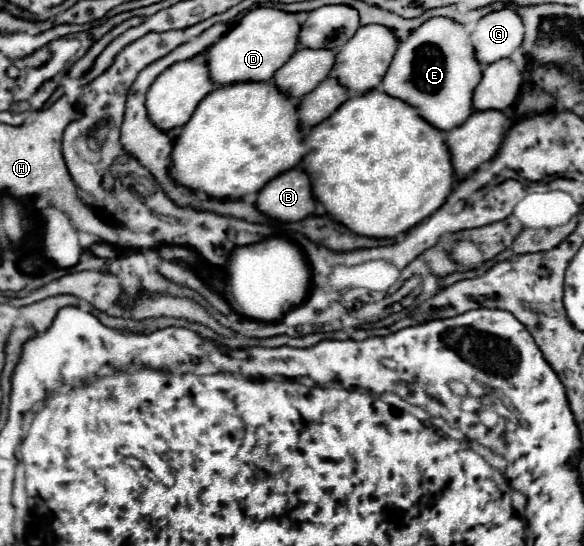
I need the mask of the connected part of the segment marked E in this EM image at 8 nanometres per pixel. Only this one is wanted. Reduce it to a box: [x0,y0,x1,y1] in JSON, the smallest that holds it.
[382,18,484,132]

